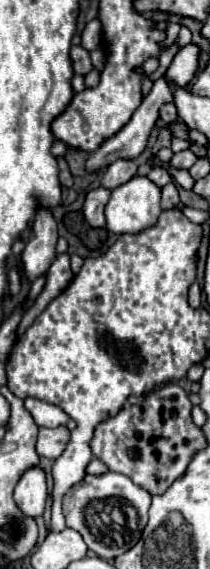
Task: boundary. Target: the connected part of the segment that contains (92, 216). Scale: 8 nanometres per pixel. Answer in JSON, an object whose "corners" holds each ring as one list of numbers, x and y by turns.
{"corners":[[103,187,91,190,86,195,84,201,84,219,88,221,88,225,92,227,104,227,106,225,106,217,104,217,104,207,110,199,111,191]]}

